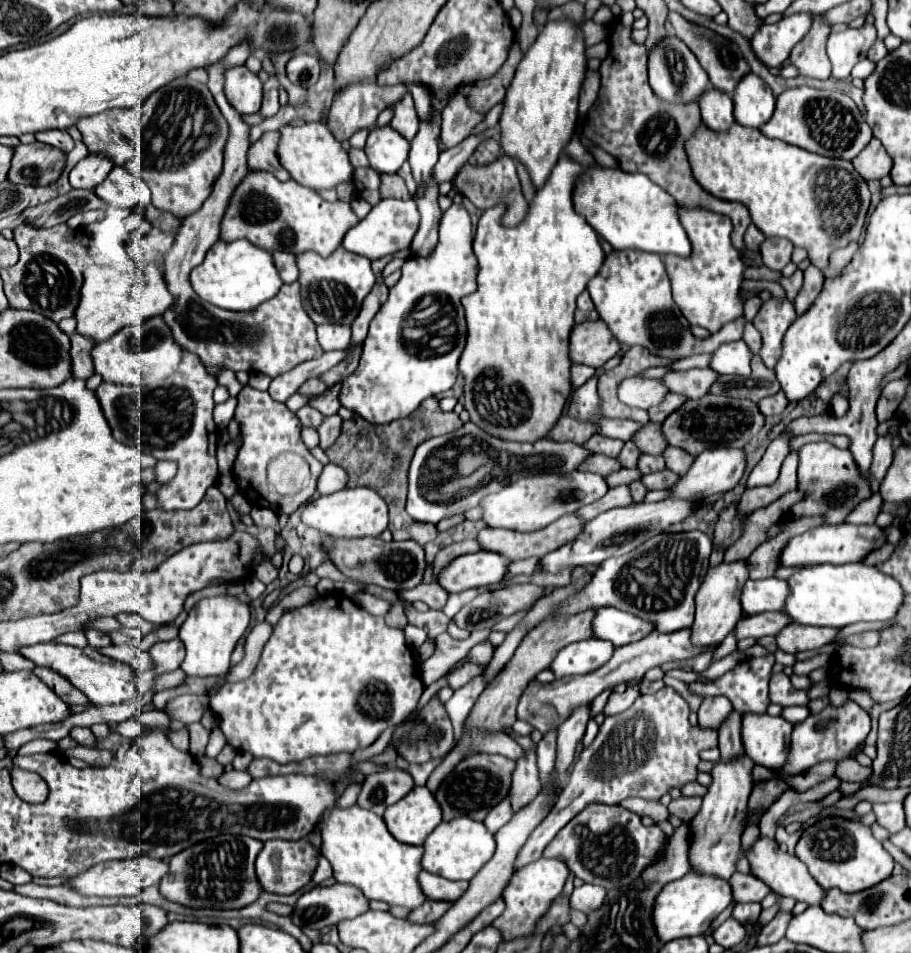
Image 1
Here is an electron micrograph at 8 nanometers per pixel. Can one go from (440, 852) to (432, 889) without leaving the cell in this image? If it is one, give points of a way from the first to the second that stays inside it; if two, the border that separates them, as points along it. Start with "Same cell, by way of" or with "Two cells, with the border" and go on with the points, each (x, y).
Two cells, with the border (422, 870), (428, 871), (429, 873), (435, 875), (440, 875), (441, 877), (445, 877), (445, 879), (450, 879), (451, 881), (463, 880), (468, 882)

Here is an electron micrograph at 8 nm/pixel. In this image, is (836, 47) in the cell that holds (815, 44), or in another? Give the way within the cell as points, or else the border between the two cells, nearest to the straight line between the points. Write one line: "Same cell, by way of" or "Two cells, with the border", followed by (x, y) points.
Two cells, with the border (832, 79), (832, 65), (829, 56), (826, 52), (826, 44), (829, 35), (834, 30)

